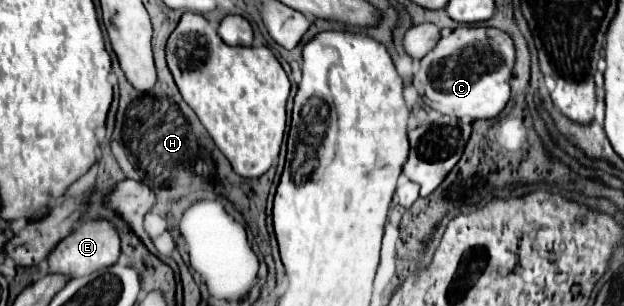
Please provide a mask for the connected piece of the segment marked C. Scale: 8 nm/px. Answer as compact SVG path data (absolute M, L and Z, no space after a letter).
M429 22L413 26L403 38L407 54L413 60L421 60L419 72L413 78L413 86L417 88L423 102L433 110L461 120L495 118L511 96L509 80L513 78L515 66L515 44L511 36L489 26L461 26L449 36L443 36L441 40L439 38L439 28Z

